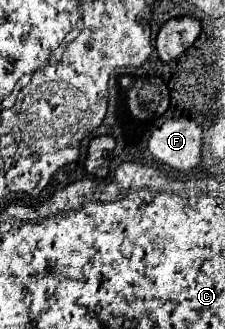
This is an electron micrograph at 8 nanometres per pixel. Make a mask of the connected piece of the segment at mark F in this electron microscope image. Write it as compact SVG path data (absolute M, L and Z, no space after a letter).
M164 120L150 136L152 156L176 170L190 170L200 162L202 128L192 120Z

